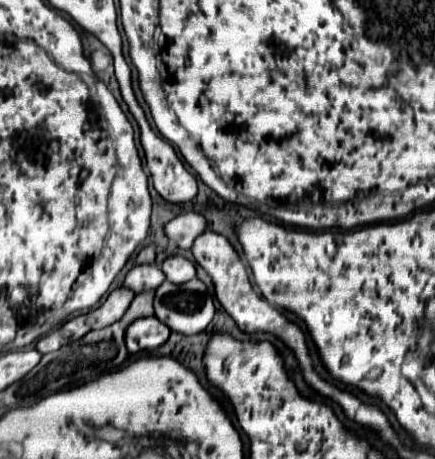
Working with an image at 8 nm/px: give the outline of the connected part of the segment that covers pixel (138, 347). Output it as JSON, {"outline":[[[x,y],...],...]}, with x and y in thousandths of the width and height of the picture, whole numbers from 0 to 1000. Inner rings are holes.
{"outline":[[[322,693],[290,719],[290,754],[299,771],[345,767],[368,758],[391,732],[391,719],[363,693]]]}

